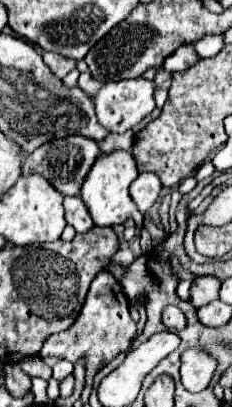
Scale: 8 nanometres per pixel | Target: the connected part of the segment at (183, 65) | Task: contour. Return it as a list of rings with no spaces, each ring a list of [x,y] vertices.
[[[178,47],[178,51],[174,51],[174,55],[170,55],[170,59],[166,59],[162,69],[168,73],[184,73],[198,61],[202,61],[202,57],[196,53],[194,47]]]

